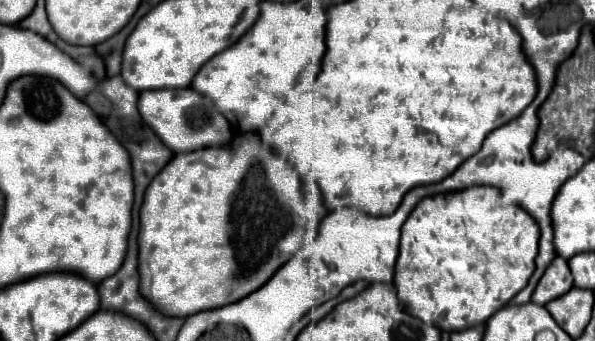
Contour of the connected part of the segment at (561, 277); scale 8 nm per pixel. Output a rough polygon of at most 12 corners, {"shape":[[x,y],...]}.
{"shape":[[556,257],[538,281],[532,303],[546,305],[572,289],[566,259]]}

